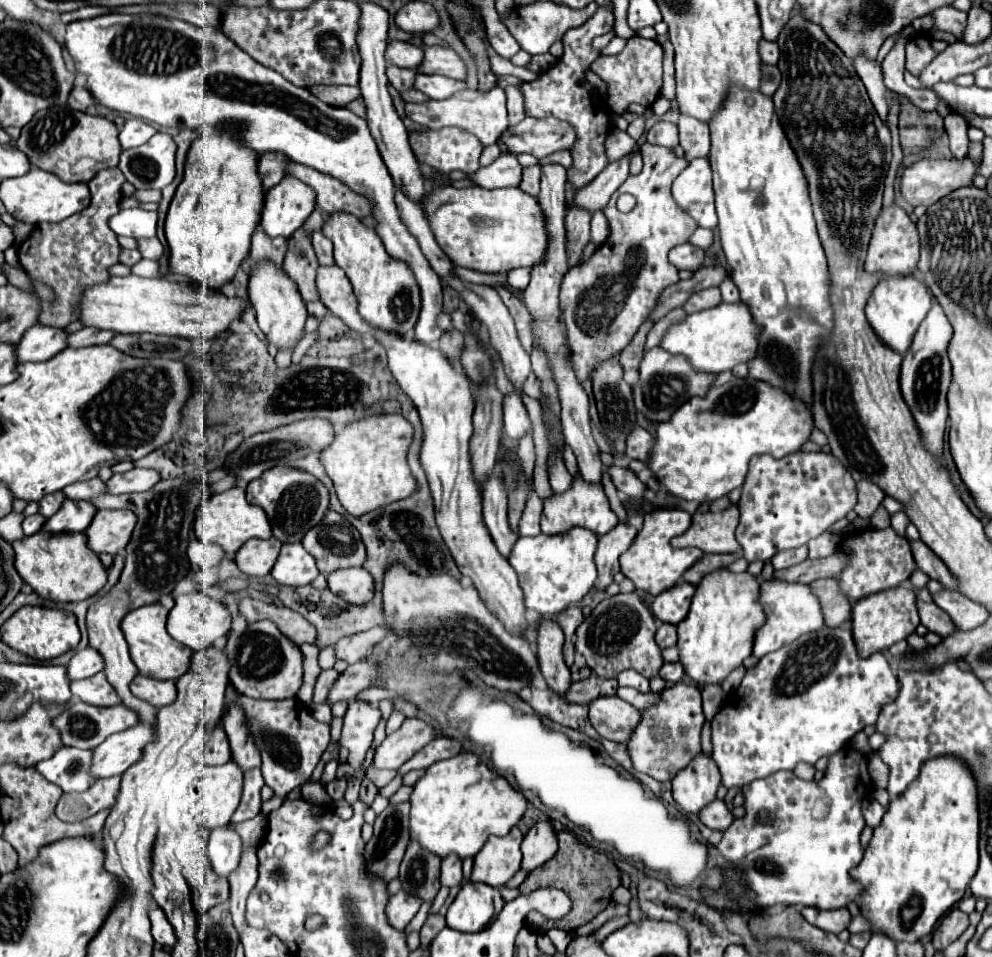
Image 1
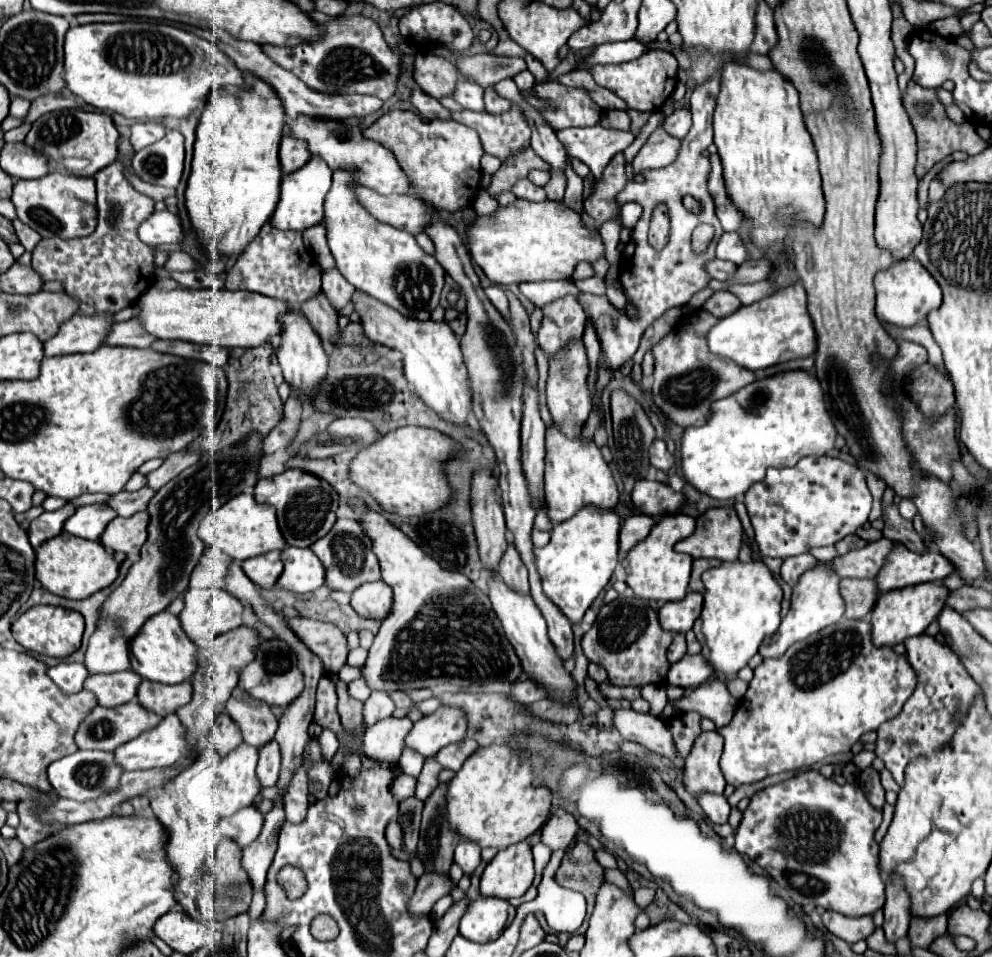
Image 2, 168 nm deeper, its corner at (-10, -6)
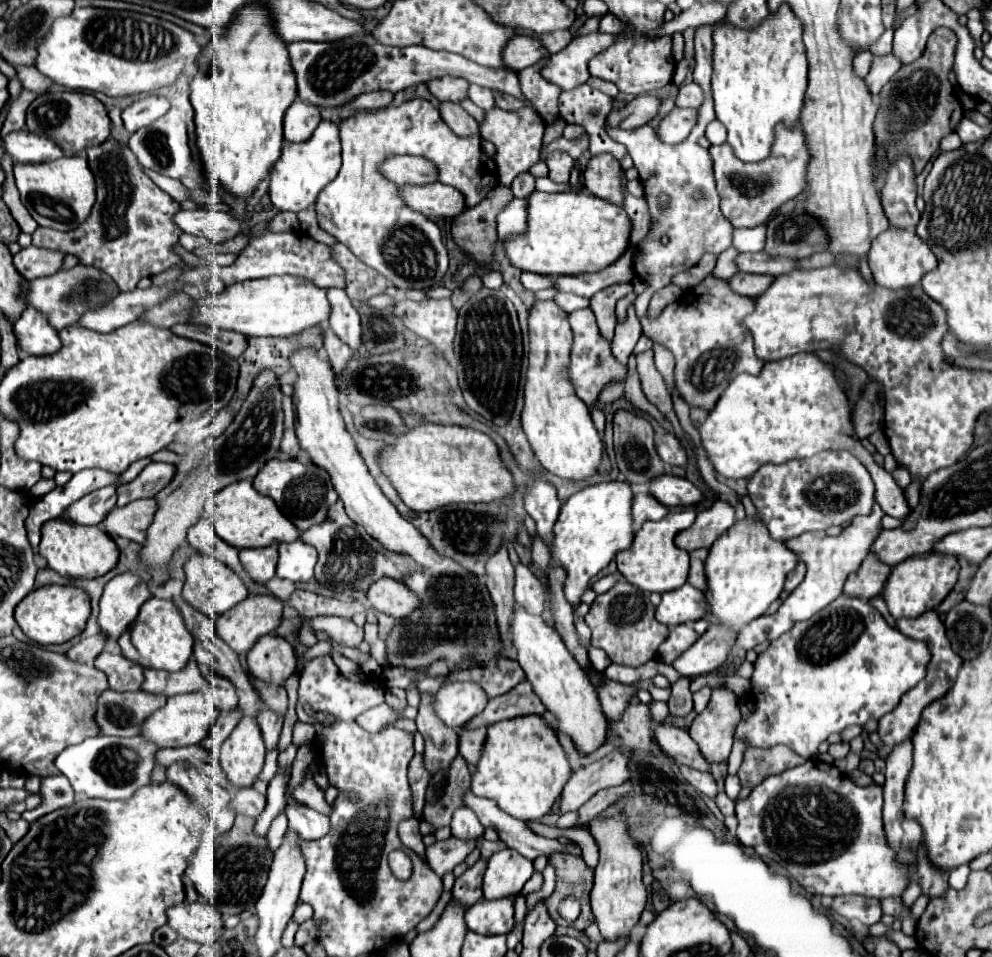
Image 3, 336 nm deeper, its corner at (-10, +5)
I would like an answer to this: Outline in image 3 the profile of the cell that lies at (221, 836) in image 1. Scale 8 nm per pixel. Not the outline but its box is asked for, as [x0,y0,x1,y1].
[230,788,266,818]

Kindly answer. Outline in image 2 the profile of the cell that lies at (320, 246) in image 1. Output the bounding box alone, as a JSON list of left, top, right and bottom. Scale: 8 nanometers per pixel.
[322,267,354,309]

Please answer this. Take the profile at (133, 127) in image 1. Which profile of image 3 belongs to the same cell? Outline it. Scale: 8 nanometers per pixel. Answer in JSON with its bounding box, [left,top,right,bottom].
[122,96,170,134]

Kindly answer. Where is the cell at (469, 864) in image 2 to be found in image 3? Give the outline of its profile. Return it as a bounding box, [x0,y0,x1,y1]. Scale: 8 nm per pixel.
[450,806,484,840]

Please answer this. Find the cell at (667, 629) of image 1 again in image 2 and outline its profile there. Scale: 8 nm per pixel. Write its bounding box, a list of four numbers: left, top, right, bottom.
[668,633,686,663]

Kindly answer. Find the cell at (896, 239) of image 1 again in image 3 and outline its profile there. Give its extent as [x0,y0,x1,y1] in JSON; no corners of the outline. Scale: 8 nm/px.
[882,154,920,230]

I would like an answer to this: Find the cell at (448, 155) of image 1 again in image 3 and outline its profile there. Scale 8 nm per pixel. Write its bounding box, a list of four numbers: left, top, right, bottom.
[316,98,498,288]

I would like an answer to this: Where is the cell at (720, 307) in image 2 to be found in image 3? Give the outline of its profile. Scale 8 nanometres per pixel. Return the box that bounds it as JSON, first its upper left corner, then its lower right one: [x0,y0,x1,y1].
[730,272,774,298]

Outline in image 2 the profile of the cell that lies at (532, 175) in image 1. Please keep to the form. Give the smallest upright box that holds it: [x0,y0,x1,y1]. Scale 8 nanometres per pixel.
[544,175,566,201]

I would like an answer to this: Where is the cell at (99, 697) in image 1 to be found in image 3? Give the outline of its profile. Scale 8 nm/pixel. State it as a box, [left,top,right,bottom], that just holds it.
[94,650,144,690]

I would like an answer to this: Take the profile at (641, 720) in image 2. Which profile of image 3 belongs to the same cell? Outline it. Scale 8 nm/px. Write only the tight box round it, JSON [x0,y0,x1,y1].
[652,722,710,772]

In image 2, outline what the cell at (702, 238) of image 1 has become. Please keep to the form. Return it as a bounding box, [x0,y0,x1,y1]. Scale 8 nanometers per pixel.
[716,233,746,265]

